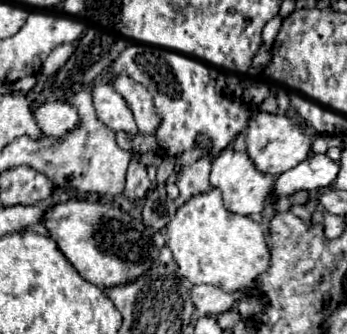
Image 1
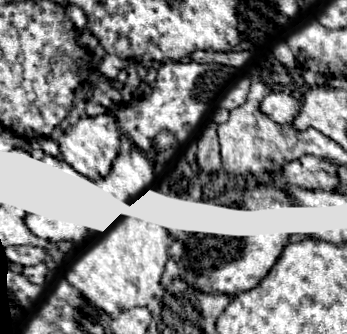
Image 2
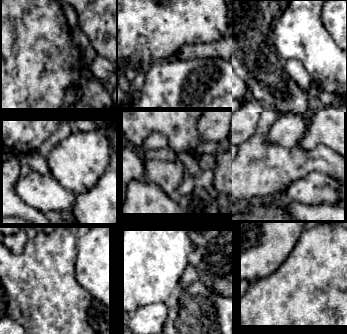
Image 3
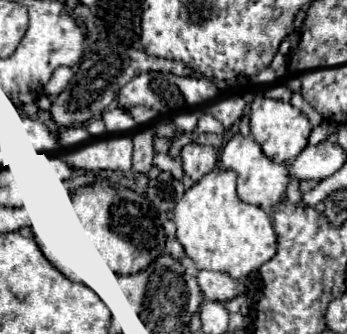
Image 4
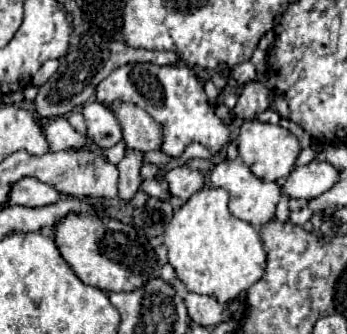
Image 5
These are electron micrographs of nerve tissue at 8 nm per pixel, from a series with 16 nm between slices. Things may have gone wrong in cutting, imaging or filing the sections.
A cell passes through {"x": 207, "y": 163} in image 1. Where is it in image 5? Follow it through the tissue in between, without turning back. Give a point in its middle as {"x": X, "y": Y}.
{"x": 182, "y": 182}

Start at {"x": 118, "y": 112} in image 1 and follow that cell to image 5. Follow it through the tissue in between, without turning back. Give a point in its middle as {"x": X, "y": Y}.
{"x": 102, "y": 129}

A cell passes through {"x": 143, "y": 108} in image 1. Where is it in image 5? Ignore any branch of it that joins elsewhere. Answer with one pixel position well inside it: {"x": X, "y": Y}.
{"x": 139, "y": 130}

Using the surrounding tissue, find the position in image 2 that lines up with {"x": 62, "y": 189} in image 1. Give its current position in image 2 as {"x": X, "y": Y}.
{"x": 276, "y": 173}

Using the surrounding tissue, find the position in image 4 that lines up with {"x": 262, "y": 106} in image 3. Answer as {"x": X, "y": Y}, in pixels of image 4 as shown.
{"x": 102, "y": 114}

